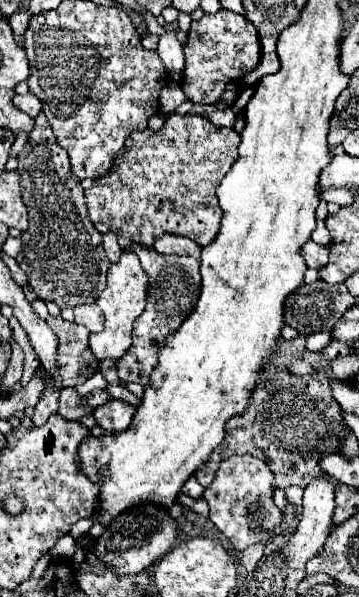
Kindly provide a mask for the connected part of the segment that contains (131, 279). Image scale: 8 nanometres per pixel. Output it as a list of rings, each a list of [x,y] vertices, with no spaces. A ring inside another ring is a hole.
[[[123,251],[121,261],[109,267],[107,287],[97,299],[97,305],[101,307],[103,317],[105,317],[105,327],[99,333],[89,333],[89,347],[91,347],[91,353],[95,355],[97,361],[121,359],[129,351],[133,321],[143,313],[143,309],[147,305],[147,297],[145,297],[147,279],[149,277],[145,275],[137,255],[131,253],[131,251]]]

